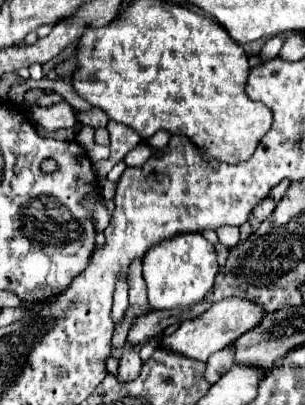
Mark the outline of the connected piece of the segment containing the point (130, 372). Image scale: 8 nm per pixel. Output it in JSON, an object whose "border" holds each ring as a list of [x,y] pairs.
{"border":[[[126,348],[120,362],[118,362],[118,374],[116,378],[120,382],[130,382],[130,380],[136,380],[140,376],[140,368],[142,368],[142,360],[138,356],[138,348]]]}

